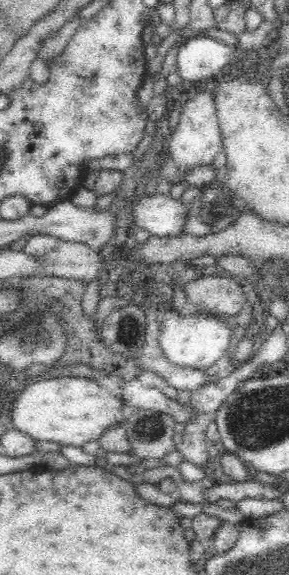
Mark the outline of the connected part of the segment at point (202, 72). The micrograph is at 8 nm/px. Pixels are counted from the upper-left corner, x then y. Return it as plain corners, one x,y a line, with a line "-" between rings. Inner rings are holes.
197,35
177,48
176,71
182,84
212,78
232,69
236,58
244,59
244,49
234,49
206,35

